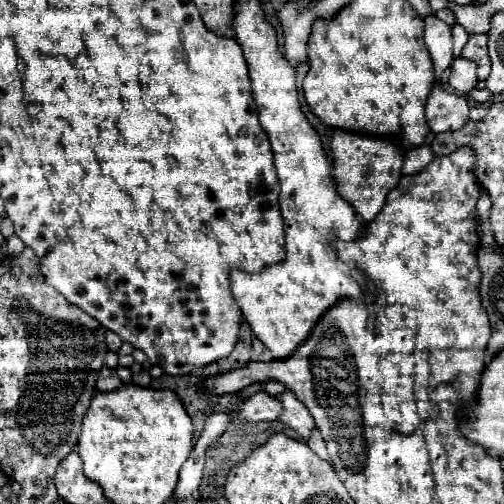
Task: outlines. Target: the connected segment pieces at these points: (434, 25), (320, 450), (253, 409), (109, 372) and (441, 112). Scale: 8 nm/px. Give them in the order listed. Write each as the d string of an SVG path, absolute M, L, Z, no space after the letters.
M435 15L425 19L425 45L435 63L435 75L439 77L453 61L451 27Z
M317 429L311 433L311 437L307 439L307 445L321 457L321 459L329 459L329 455L327 455L327 449L325 449L325 441L321 439L321 435L317 433Z
M257 391L239 409L239 421L241 423L277 421L281 417L281 413L283 413L283 407L277 397L271 397L265 391Z
M103 367L103 369L99 371L99 375L97 375L97 385L95 385L95 389L101 391L101 393L105 393L105 391L115 391L115 389L119 389L121 385L123 385L123 383L121 383L121 379L117 377L115 369Z
M439 85L433 87L427 99L427 121L433 133L455 131L469 119L469 105L465 97L443 91Z

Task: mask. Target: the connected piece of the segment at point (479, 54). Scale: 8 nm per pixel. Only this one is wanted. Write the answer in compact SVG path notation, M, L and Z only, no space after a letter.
M469 35L469 41L463 47L463 57L477 63L477 75L481 81L485 81L491 69L491 61L487 53L487 35Z

